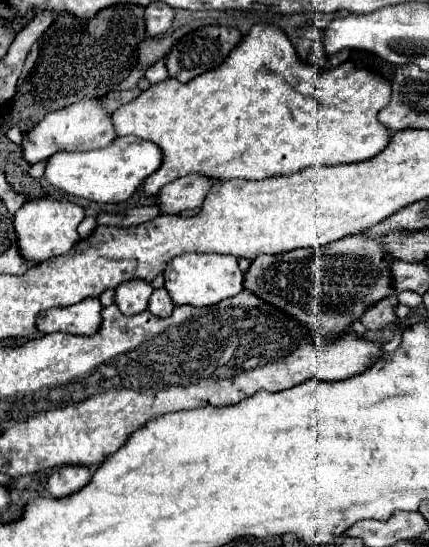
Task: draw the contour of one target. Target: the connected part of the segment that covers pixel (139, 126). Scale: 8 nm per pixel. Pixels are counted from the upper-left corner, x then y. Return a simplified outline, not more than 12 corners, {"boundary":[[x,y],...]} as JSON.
{"boundary":[[259,22],[217,70],[113,112],[187,174],[377,156],[391,80],[319,70]]}

